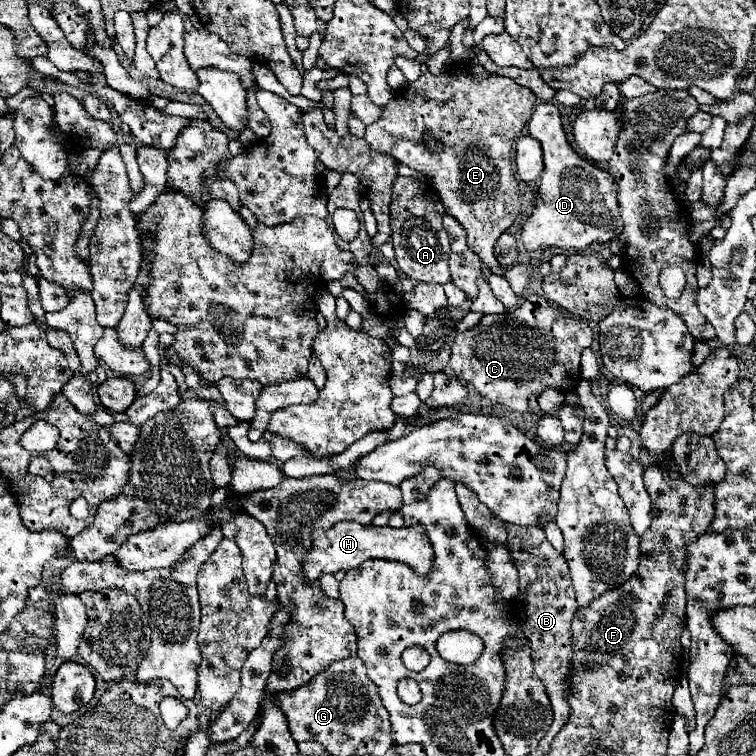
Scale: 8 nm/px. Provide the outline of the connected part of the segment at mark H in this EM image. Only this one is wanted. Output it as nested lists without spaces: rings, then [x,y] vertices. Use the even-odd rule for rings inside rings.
[[[340,521],[336,527],[328,531],[314,533],[314,545],[304,557],[304,573],[306,579],[318,579],[326,573],[348,571],[352,567],[362,565],[366,559],[390,559],[406,563],[416,575],[428,575],[434,569],[434,549],[428,539],[424,525],[412,525],[404,529],[394,527],[376,527],[376,525],[360,525],[356,521]]]

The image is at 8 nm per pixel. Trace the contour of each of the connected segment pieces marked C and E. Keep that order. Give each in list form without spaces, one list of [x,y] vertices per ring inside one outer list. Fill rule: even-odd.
[[[532,293],[518,309],[506,311],[502,315],[484,315],[476,329],[468,333],[458,333],[452,345],[450,369],[452,375],[462,383],[474,385],[476,391],[490,399],[492,403],[500,403],[510,413],[524,415],[528,409],[528,399],[540,397],[546,389],[556,389],[562,393],[574,391],[576,381],[580,383],[580,353],[584,347],[592,343],[592,329],[584,319],[576,319],[566,311],[554,307],[546,297]]]
[[[468,61],[454,63],[448,69],[448,73],[450,75],[434,77],[426,69],[422,69],[422,75],[414,83],[408,83],[406,87],[396,91],[392,101],[382,107],[380,119],[366,127],[364,137],[372,149],[390,153],[400,163],[434,177],[434,189],[438,191],[442,203],[446,205],[446,211],[452,213],[468,233],[468,247],[476,251],[476,255],[480,255],[482,263],[488,265],[492,273],[504,275],[510,281],[514,293],[524,293],[524,287],[530,283],[530,277],[532,277],[530,269],[534,267],[514,265],[514,267],[502,269],[494,257],[494,243],[496,243],[496,237],[500,237],[504,231],[512,227],[512,223],[520,213],[520,187],[518,187],[518,179],[514,177],[510,157],[512,157],[512,147],[516,139],[526,129],[528,119],[532,117],[536,95],[532,95],[528,87],[522,87],[508,77],[490,75],[486,73],[484,67],[472,65]],[[424,131],[432,131],[432,135],[436,135],[436,139],[444,143],[444,155],[428,153],[428,149],[422,143]]]

